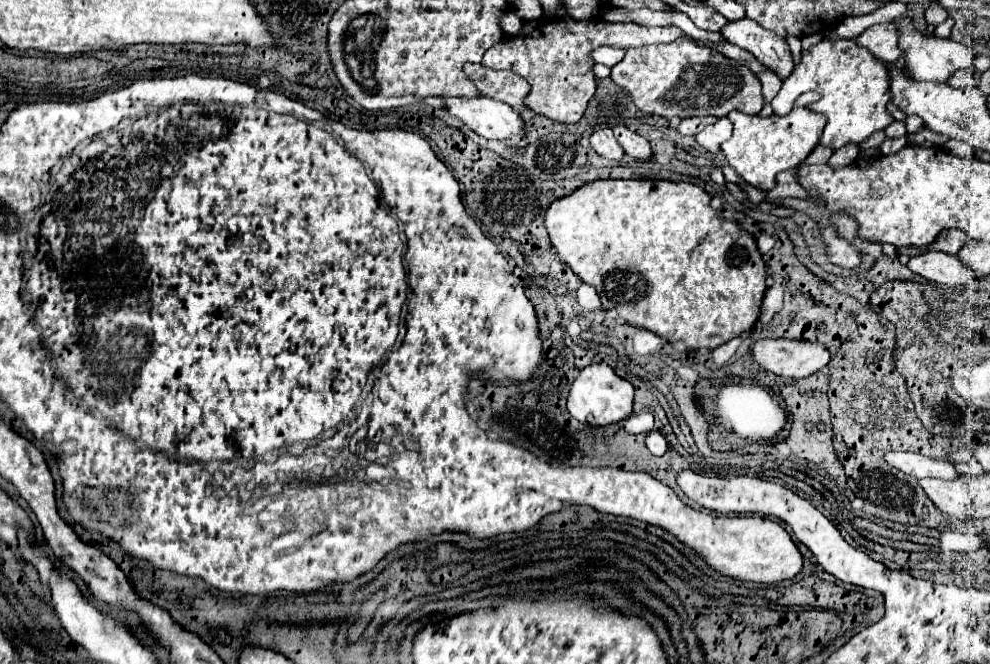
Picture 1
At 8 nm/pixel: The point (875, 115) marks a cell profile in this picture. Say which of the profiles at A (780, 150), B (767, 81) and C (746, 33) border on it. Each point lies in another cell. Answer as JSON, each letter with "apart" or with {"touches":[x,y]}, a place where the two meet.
{"A":{"touches":[825,120]},"B":{"touches":[777,92]},"C":{"touches":[789,74]}}

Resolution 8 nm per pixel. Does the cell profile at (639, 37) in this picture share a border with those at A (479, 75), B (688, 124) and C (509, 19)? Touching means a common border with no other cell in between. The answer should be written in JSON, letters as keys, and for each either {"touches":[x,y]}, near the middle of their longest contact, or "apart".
{"A":{"touches":[514,74]},"B":"apart","C":{"touches":[517,32]}}

